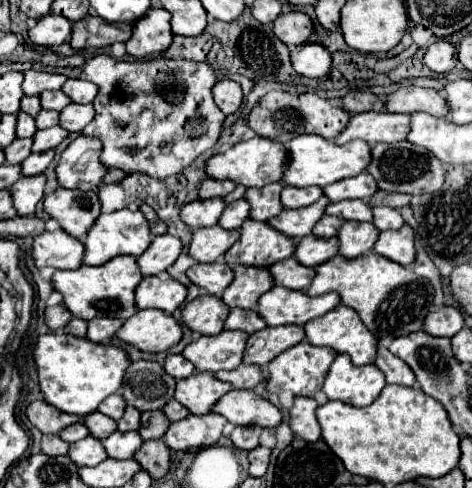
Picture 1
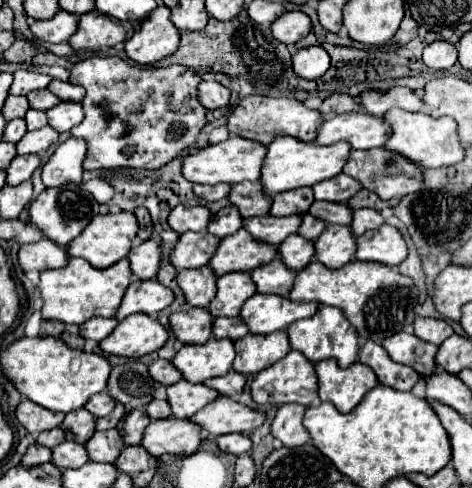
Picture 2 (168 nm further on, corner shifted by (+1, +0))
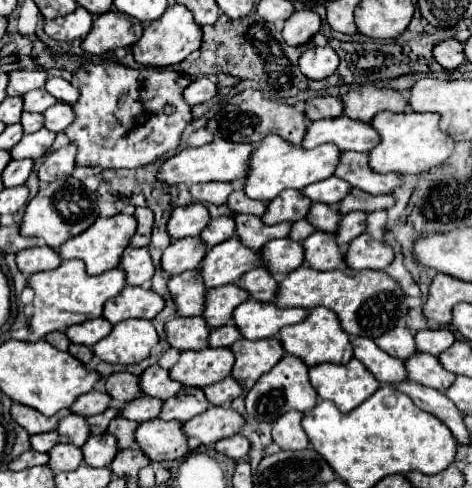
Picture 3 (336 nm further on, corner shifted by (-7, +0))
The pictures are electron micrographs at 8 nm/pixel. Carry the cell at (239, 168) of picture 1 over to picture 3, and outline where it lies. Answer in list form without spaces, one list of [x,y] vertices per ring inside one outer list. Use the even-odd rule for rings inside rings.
[[[214,140],[200,148],[186,148],[174,154],[170,160],[162,164],[162,170],[158,174],[160,182],[168,184],[198,184],[198,182],[234,182],[244,180],[248,176],[248,164],[250,156],[254,152],[252,144],[236,144],[232,140]]]

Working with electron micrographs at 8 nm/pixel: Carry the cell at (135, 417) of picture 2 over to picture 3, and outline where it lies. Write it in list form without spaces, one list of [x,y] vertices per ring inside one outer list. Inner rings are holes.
[[[118,416],[116,420],[112,420],[108,432],[118,436],[120,448],[130,448],[130,446],[136,446],[136,428],[138,428],[138,426],[140,426],[138,422],[128,420],[128,418],[124,418],[124,416]]]

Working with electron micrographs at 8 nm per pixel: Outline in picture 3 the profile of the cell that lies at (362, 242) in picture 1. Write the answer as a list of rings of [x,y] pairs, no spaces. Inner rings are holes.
[[[316,230],[308,240],[302,242],[304,260],[316,270],[338,270],[344,266],[344,252],[336,242],[334,232]]]

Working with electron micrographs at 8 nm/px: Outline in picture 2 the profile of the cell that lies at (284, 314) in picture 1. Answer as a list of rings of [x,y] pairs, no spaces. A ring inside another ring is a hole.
[[[254,294],[240,310],[240,318],[248,326],[250,334],[270,334],[286,330],[300,318],[310,318],[318,310],[314,302],[292,302],[282,296]]]

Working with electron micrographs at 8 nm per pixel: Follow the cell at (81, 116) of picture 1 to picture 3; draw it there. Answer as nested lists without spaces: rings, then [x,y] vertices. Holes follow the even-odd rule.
[[[58,102],[44,112],[44,118],[46,118],[44,128],[52,130],[52,132],[64,132],[76,120],[76,114],[74,114],[74,108],[70,104]]]

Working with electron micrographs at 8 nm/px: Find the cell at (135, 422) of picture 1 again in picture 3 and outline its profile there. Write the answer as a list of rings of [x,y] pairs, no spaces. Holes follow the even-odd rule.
[[[108,408],[108,410],[106,410],[106,412],[102,412],[102,414],[90,416],[90,418],[88,418],[88,422],[90,422],[90,430],[92,430],[92,434],[104,434],[104,432],[108,430],[110,422],[112,422],[118,414],[120,414],[120,410],[118,410],[118,408]]]

